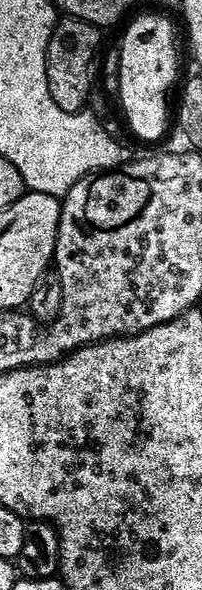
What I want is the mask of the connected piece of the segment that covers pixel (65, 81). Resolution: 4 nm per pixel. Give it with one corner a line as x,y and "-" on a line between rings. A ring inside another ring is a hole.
64,16
57,19
50,34
46,50
46,78
50,86
50,98
62,106
62,110
75,112
88,103
88,96
94,89
92,67
96,64
96,51
100,48
101,29
82,18

